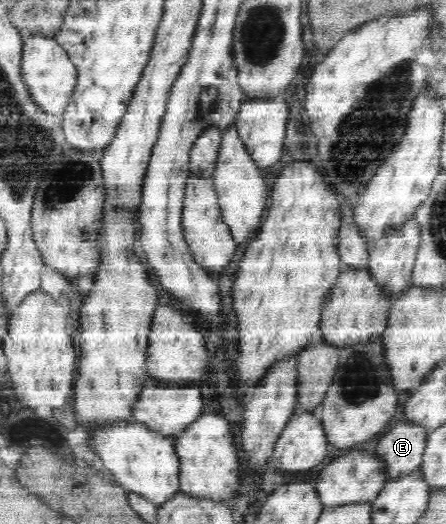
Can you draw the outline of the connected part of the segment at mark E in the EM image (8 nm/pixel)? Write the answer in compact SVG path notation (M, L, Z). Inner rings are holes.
M408 418L393 422L389 431L383 434L376 446L376 452L387 464L390 478L407 475L413 470L420 469L429 433L429 428Z

